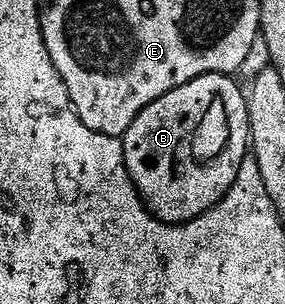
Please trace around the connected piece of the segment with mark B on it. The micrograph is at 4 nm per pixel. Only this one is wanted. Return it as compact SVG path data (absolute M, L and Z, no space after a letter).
M206 74L189 80L173 92L149 104L123 135L123 164L143 205L161 222L182 224L215 209L236 185L240 169L249 154L249 116L245 90L225 74Z

